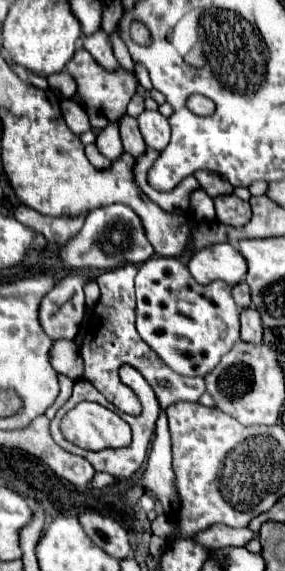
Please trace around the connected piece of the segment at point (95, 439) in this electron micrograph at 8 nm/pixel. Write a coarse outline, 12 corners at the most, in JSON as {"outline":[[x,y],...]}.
{"outline":[[80,402],[62,434],[80,448],[122,448],[130,426],[96,402]]}

